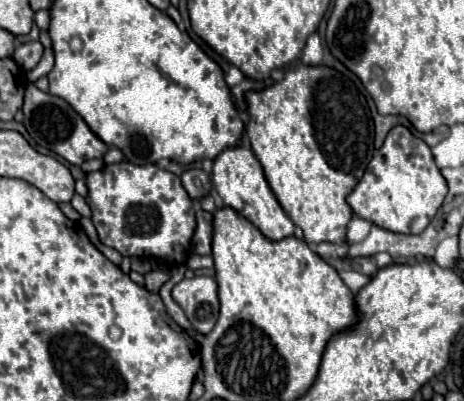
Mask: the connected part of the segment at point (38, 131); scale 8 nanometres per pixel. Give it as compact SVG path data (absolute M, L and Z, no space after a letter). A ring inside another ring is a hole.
M29 84L25 90L25 104L23 104L23 114L25 114L25 128L31 134L31 138L55 154L63 156L67 162L81 166L85 160L91 158L103 158L107 152L107 144L103 144L85 124L85 120L59 96L53 96L49 92L41 92L35 84Z

